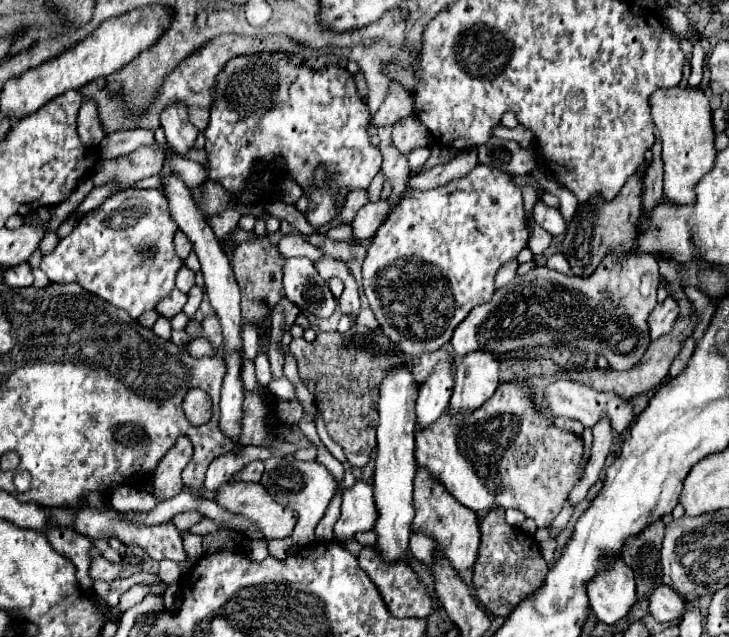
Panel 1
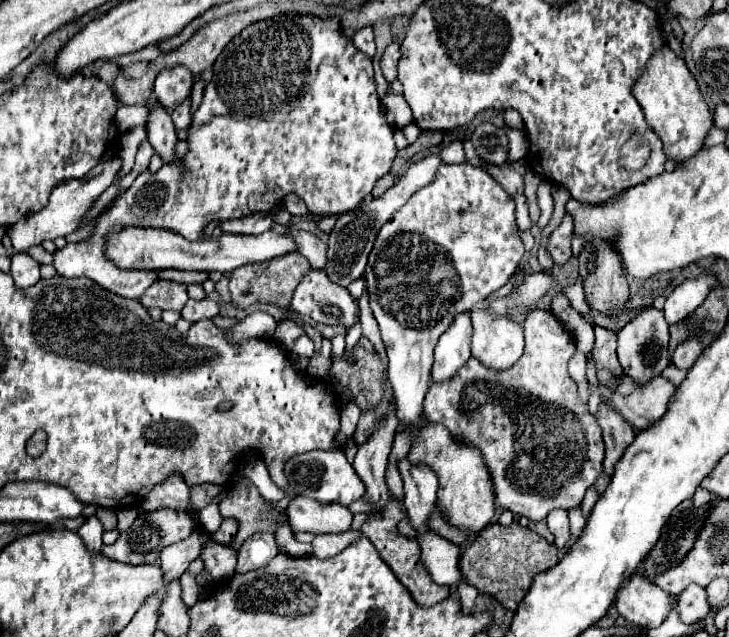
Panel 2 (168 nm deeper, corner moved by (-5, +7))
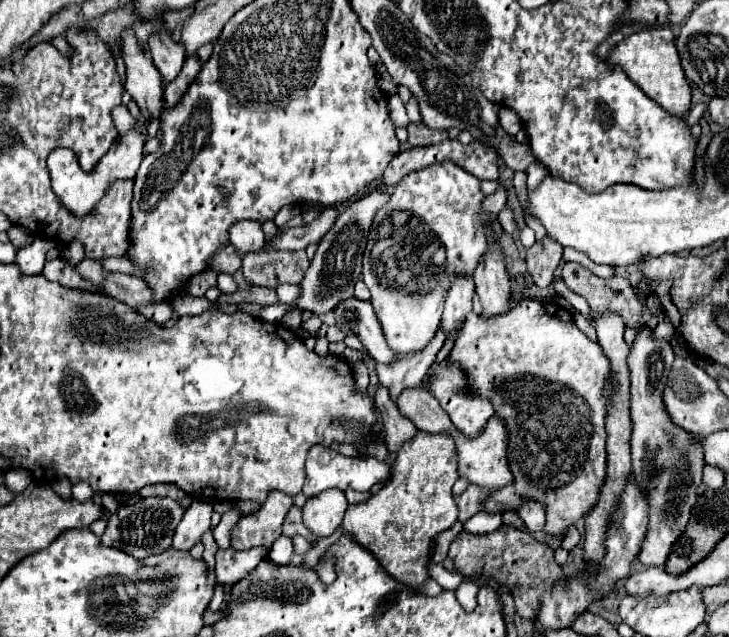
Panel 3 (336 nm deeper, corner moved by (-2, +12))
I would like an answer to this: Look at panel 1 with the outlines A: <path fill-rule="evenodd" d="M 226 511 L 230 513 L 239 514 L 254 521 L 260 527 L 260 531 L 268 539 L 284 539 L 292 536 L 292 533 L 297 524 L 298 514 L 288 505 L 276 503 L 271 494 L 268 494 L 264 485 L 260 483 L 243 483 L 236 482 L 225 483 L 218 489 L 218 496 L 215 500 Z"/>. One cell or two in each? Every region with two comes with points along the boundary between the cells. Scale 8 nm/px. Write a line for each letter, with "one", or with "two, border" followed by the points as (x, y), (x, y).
A: one

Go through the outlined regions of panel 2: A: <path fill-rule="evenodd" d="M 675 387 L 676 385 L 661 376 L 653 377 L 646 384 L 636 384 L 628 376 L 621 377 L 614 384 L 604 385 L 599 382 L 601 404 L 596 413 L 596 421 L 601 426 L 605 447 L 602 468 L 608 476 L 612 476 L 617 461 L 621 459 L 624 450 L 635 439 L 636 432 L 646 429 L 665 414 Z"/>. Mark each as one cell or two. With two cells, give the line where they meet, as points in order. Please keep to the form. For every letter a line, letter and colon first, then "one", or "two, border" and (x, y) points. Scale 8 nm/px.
A: two, border (601, 404), (614, 409), (636, 431)

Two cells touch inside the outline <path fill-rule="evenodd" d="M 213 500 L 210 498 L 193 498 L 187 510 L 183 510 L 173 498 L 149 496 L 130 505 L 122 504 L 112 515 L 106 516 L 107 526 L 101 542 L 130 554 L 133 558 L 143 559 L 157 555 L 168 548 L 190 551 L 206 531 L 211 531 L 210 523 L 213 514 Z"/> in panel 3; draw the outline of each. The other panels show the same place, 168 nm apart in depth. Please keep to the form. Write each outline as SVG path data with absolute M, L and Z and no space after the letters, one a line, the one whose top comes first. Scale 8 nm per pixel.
M149 496L130 505L122 504L112 515L106 516L107 526L101 542L130 554L133 558L143 559L157 555L172 547L175 530L184 516L184 510L173 498Z
M193 498L192 504L184 511L173 537L172 547L180 551L190 551L206 531L211 531L213 500L210 498Z

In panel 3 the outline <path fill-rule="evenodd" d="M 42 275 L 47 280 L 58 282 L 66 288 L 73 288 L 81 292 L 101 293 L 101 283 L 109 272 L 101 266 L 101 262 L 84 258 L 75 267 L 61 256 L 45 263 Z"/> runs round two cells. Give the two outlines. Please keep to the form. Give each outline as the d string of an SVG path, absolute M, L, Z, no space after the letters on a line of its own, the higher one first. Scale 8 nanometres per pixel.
M61 256L55 258L55 260L48 260L45 263L42 275L47 280L58 282L66 288L73 288L80 290L81 292L101 293L101 287L94 285L94 283L82 277L75 267L63 259Z
M84 258L75 266L79 274L94 285L101 285L105 275L109 272L101 266L101 262L94 259Z

